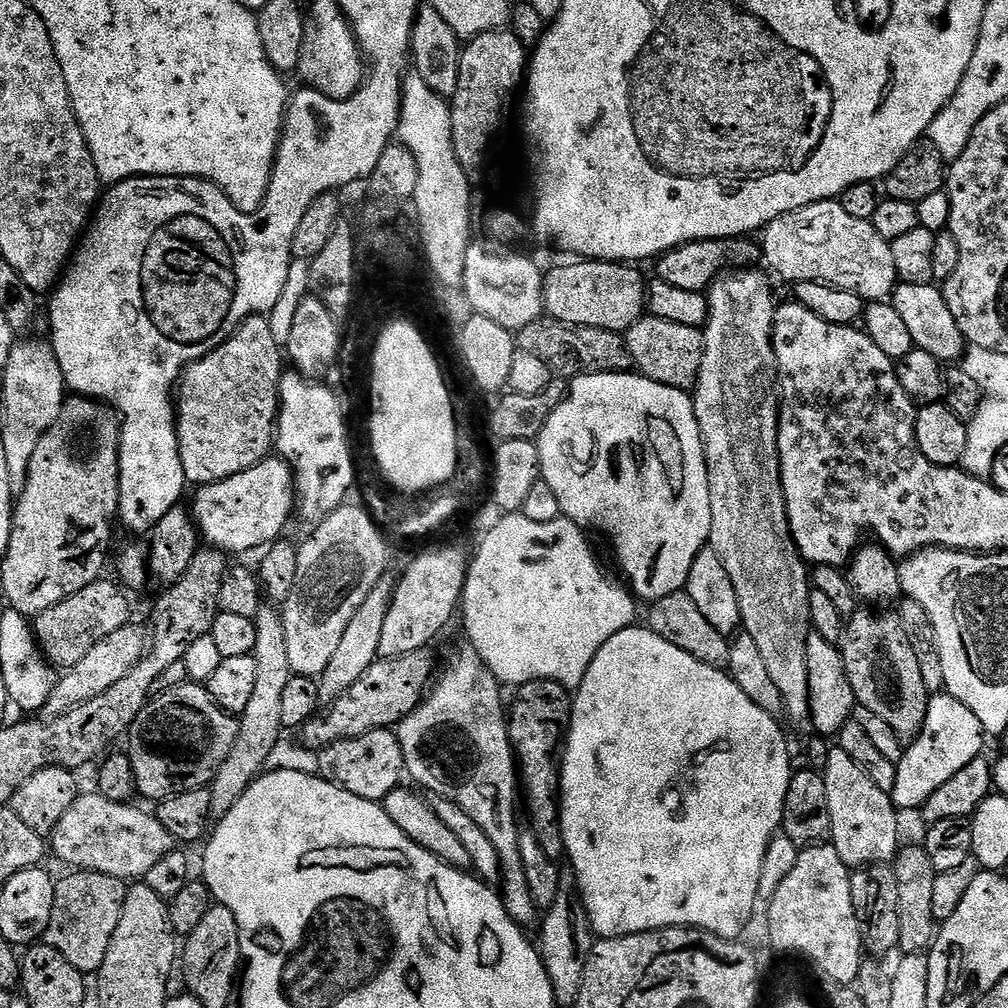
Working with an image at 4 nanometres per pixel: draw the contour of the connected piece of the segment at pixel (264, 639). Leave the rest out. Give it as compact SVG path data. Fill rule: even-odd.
M261 607L258 627L260 640L254 653L258 662L254 694L246 710L239 713L240 729L238 738L234 738L234 750L226 754L226 762L218 766L218 774L214 774L211 784L207 787L212 820L216 822L230 814L234 802L238 802L238 798L242 798L242 794L246 794L248 787L265 771L266 758L270 758L270 750L274 750L285 731L282 726L282 697L286 695L286 685L290 683L294 673L290 666L290 653L286 650L284 617L275 607Z

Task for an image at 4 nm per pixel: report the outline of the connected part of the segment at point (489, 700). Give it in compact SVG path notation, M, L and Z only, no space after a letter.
M467 642L461 643L461 648L456 648L444 660L444 669L439 669L438 675L435 677L434 683L431 685L430 691L425 695L424 699L420 701L420 705L408 715L405 720L401 720L398 727L395 729L396 737L400 740L402 746L402 754L404 755L404 766L407 775L412 776L411 783L419 786L425 793L432 796L441 796L450 802L454 802L454 806L462 806L462 810L466 810L466 814L470 814L470 818L474 818L474 823L485 832L486 838L490 838L490 843L494 846L494 850L498 850L498 858L500 859L500 875L502 877L502 899L506 910L510 914L510 918L515 924L520 925L521 928L531 929L531 924L541 919L541 909L536 907L532 891L530 890L530 882L526 880L526 870L522 864L522 850L520 849L520 833L522 831L522 820L516 817L516 808L518 812L518 769L516 767L516 755L512 752L512 743L508 737L508 717L506 715L506 704L500 701L500 691L502 685L497 680L495 674L486 666L486 662L478 654L478 650L474 650L474 646Z

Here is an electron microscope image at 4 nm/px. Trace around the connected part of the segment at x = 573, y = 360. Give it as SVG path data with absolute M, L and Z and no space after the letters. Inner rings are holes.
M541 318L518 334L519 351L538 354L557 377L588 376L591 372L627 372L633 367L627 339L621 333L601 328L573 328L561 320Z

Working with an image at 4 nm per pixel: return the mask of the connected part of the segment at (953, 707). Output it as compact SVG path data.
M945 690L929 695L926 722L916 740L905 747L902 762L896 765L898 782L894 782L894 790L890 793L892 803L897 809L923 809L924 804L945 782L950 782L962 766L970 766L974 758L978 758L984 751L986 733L982 722L974 718L974 710L970 706L962 706L958 698L954 698Z

